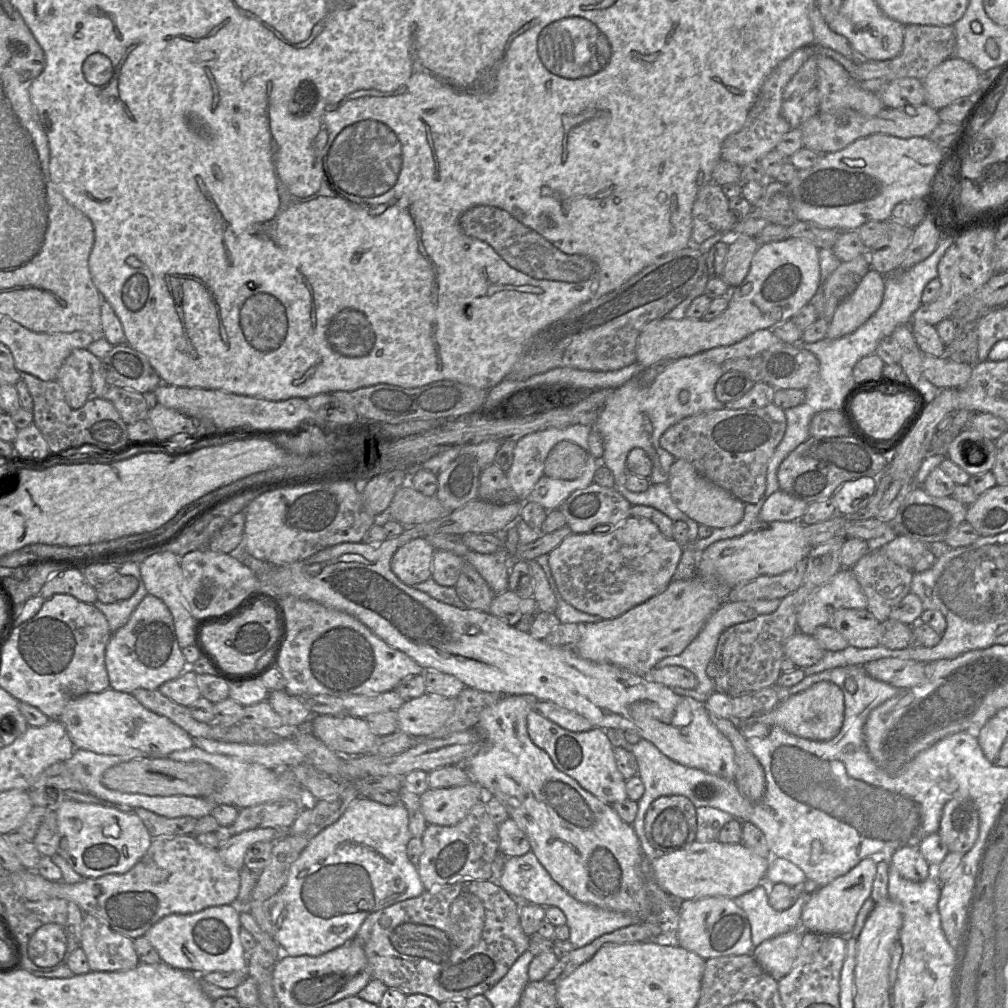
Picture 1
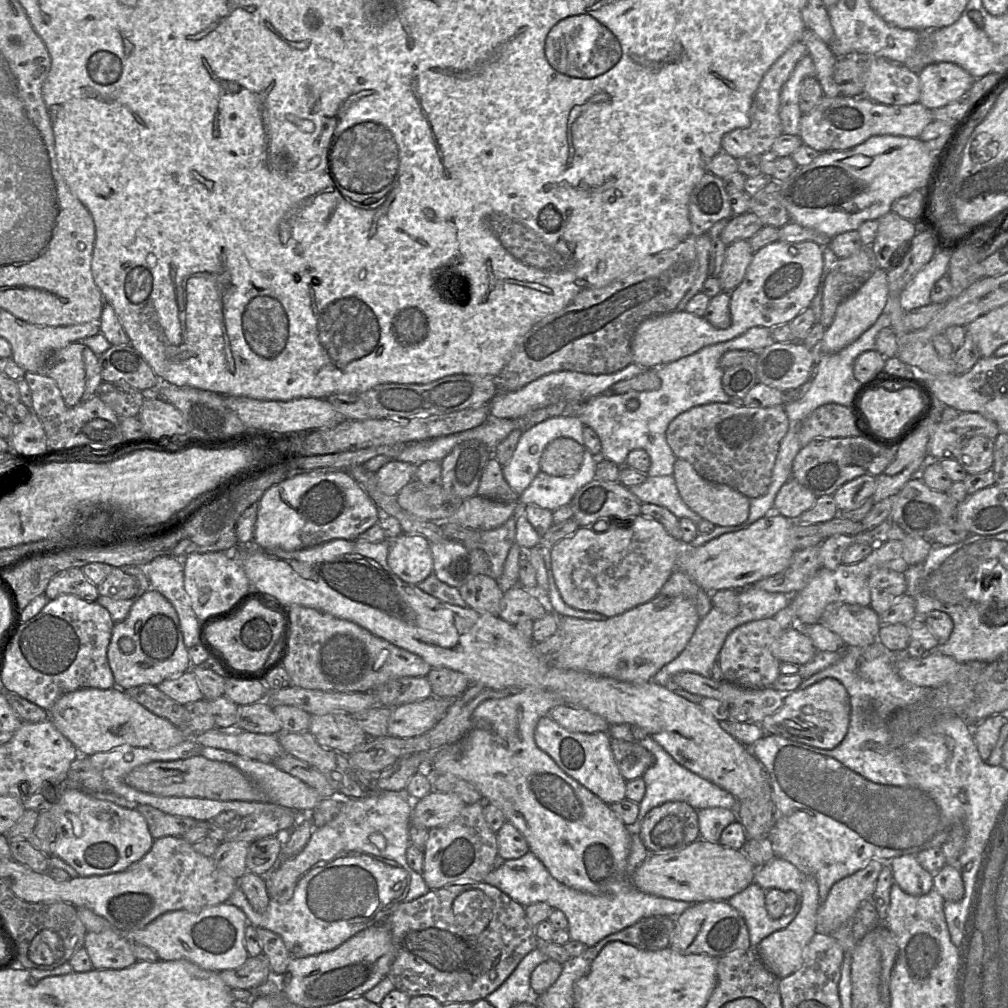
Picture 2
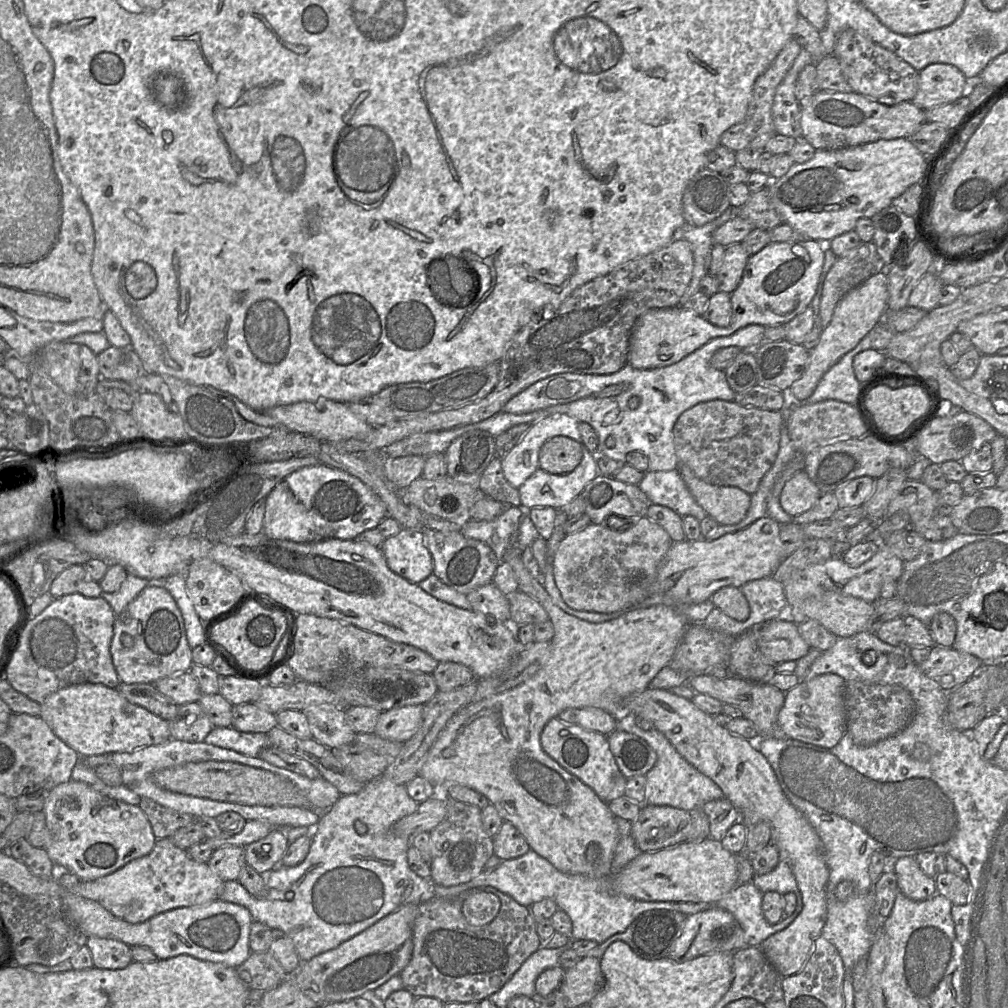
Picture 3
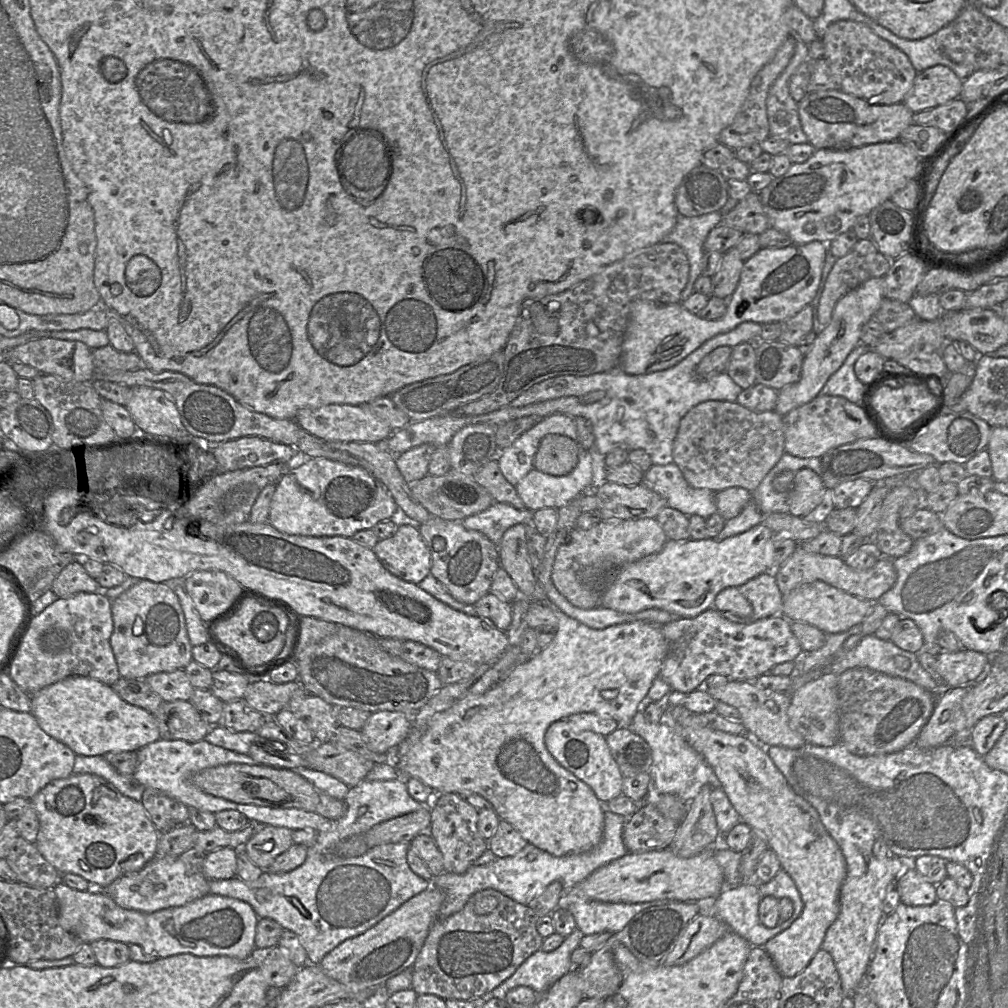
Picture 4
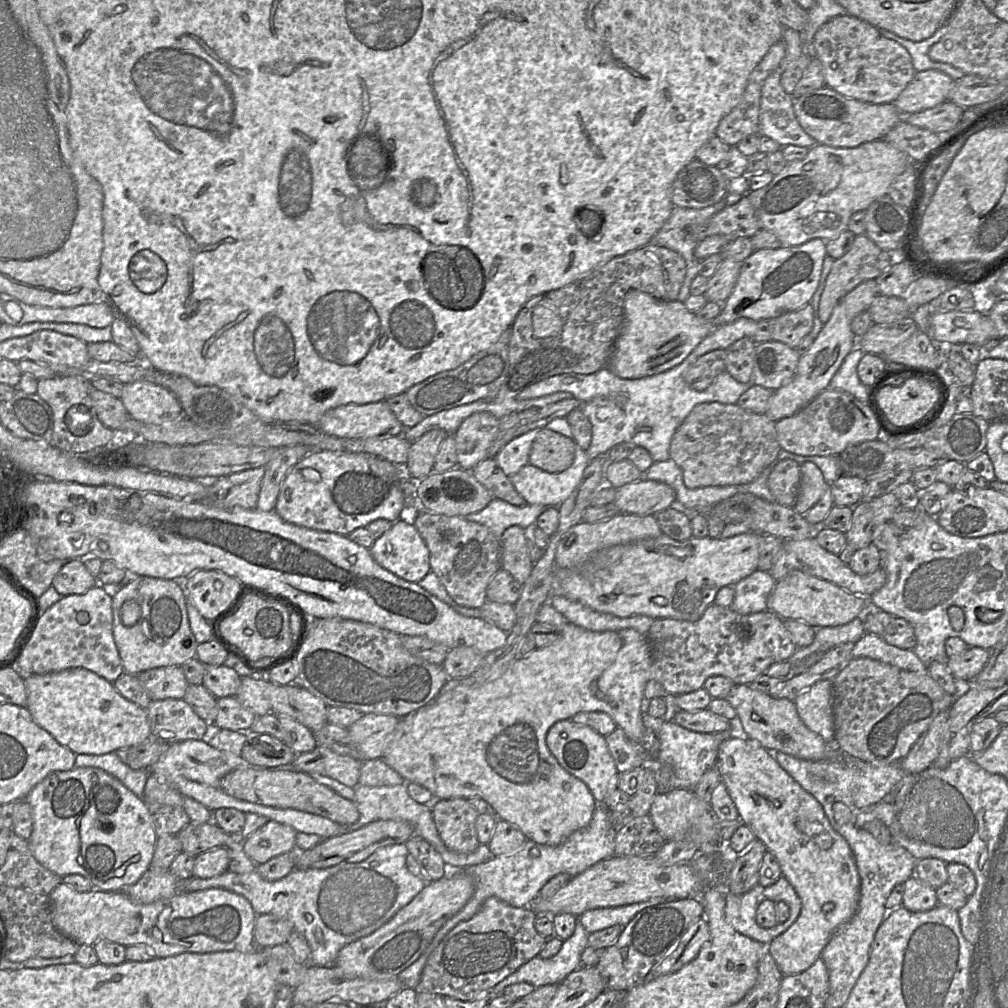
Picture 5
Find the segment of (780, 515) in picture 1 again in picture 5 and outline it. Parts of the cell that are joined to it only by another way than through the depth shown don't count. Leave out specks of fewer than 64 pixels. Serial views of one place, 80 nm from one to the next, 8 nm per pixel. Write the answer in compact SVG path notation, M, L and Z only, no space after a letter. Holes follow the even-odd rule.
M812 462L801 464L800 471L799 492L793 509L803 516L821 499L829 484L821 470Z

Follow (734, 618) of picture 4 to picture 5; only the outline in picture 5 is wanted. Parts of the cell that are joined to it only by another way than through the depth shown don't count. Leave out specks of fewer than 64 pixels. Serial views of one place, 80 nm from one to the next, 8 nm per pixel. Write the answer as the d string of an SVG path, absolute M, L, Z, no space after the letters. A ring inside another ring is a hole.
M756 570L732 586L735 595L731 610L742 615L766 611L775 584L769 571Z

